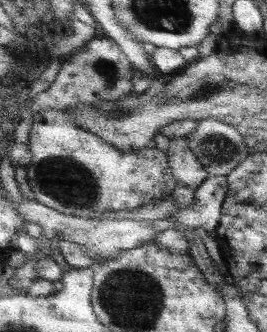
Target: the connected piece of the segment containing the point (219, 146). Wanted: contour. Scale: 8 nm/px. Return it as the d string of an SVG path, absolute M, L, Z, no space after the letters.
M215 119L200 120L196 129L186 138L188 147L209 171L211 178L227 177L236 167L247 164L246 159L251 155L243 135L232 125Z

